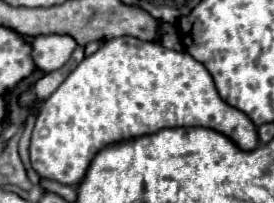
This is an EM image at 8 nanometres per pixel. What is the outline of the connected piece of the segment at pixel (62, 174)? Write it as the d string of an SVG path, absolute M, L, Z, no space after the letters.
M136 37L110 39L104 41L94 55L86 57L44 101L32 131L30 161L40 177L64 185L78 185L92 157L100 149L110 143L156 133L164 127L208 127L226 135L244 151L252 151L258 145L258 133L254 123L242 111L230 107L220 99L210 73L190 53L170 51L156 41L140 41Z

